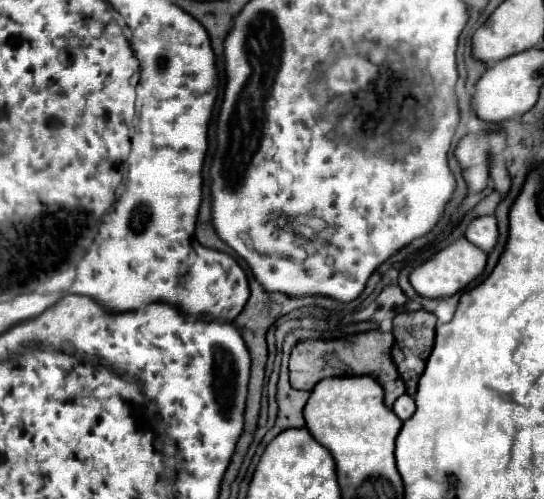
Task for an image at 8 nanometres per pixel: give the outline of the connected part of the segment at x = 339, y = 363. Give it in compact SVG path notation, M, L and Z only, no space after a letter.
M378 329L358 333L354 339L306 339L294 345L290 355L290 385L300 391L312 391L312 387L326 377L346 377L346 375L370 375L384 387L384 401L388 407L396 397L404 395L404 381L398 367L392 361L390 347L394 343L392 333L382 333Z

